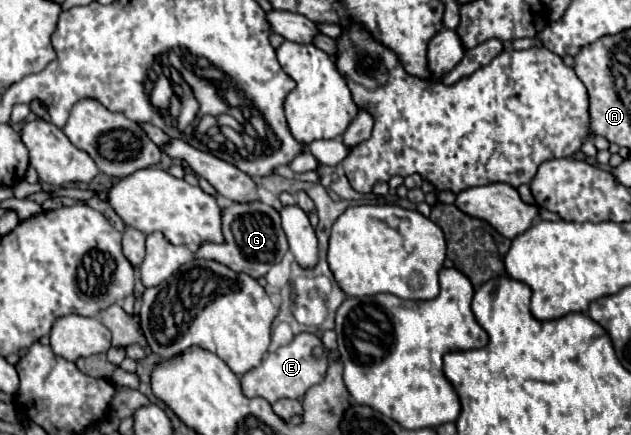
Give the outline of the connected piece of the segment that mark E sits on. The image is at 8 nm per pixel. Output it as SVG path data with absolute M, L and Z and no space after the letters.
M302 332L298 336L294 336L294 340L286 346L280 346L276 352L268 352L262 360L260 366L256 366L254 370L246 372L240 380L242 380L242 390L248 398L260 396L264 400L268 400L270 404L274 404L280 398L294 398L294 400L302 400L302 396L306 394L306 390L314 384L320 384L326 376L328 370L328 360L326 354L322 356L314 356L314 348L322 346L322 340L316 334L308 334Z

